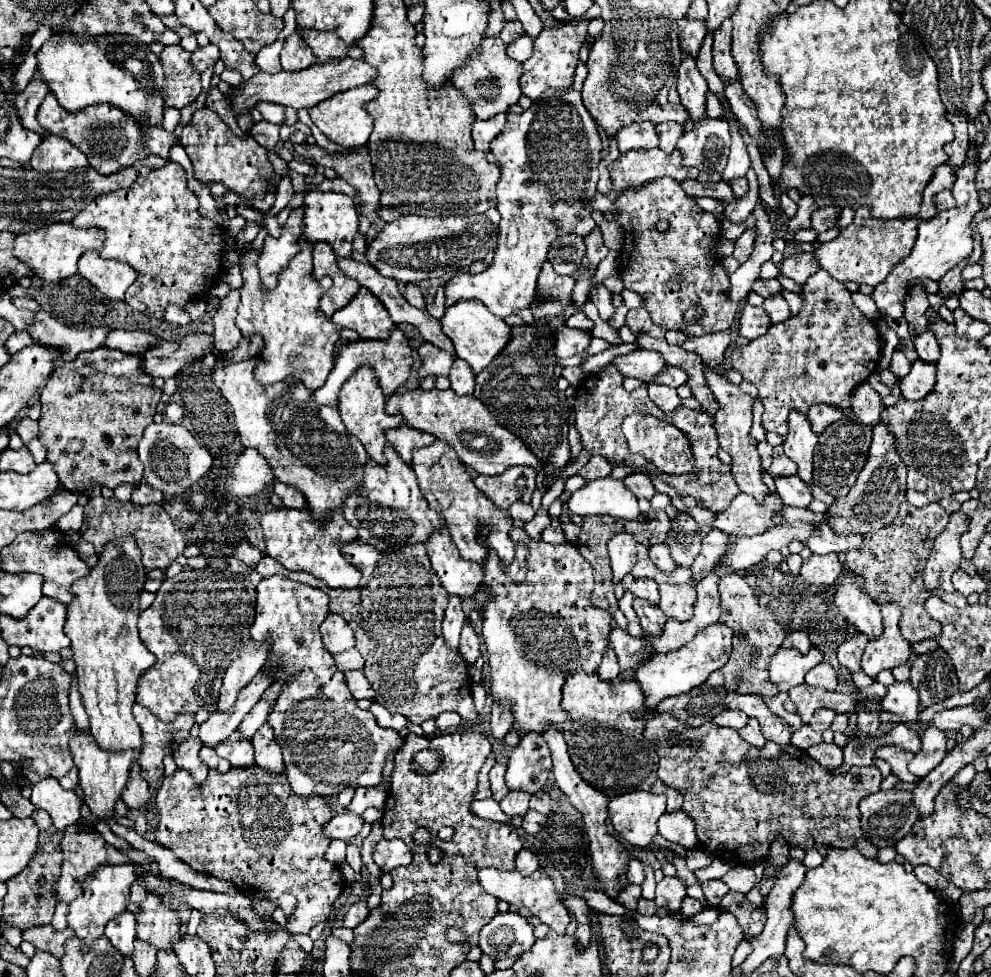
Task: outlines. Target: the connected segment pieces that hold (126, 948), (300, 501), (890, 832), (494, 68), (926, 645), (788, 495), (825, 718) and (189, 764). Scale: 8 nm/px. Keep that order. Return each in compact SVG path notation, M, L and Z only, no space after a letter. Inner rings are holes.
M124 912L122 916L118 916L112 922L108 922L106 936L114 944L114 948L122 952L122 956L132 958L134 940L136 940L136 918L134 918L134 914L132 912Z
M276 480L274 482L274 492L282 498L282 502L284 502L286 508L298 508L298 510L302 510L306 506L304 496L294 486L288 486L288 484L282 484L282 482Z
M908 790L876 792L860 802L860 822L864 838L876 848L894 848L918 820Z
M486 38L480 46L480 54L470 58L470 62L456 70L452 76L454 88L464 94L478 118L492 118L500 112L508 112L508 106L516 104L518 98L522 96L518 78L522 76L522 64L506 56L506 44L500 38Z
M934 639L923 640L922 642L911 645L912 652L916 652L916 654L932 653L937 649L939 649L939 645Z
M796 474L786 476L786 478L774 478L774 484L786 506L806 508L812 502L812 494L810 494L808 486Z
M816 710L814 716L812 716L812 720L810 720L810 726L812 726L816 732L824 732L824 730L832 724L834 716L836 716L834 710Z
M186 738L178 750L174 752L174 760L178 764L178 768L186 770L188 774L192 774L194 782L204 782L206 776L208 776L208 766L204 762L200 762L198 758L198 752L202 748L202 742L200 738Z

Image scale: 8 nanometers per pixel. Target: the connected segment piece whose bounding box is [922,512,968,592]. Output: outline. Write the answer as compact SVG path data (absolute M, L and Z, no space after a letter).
M962 512L950 514L950 522L946 530L934 540L934 548L930 552L928 564L922 570L926 590L936 590L946 586L946 592L954 592L950 576L958 570L962 560L960 536L968 530L968 518Z

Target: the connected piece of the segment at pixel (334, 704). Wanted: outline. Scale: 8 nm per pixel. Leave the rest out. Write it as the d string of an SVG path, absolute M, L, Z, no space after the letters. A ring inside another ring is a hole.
M284 576L264 578L256 586L256 592L256 620L250 628L252 640L270 642L268 658L274 658L274 654L282 654L282 658L286 658L286 670L282 670L278 678L286 678L288 682L286 686L282 686L278 702L274 702L274 706L270 708L268 724L274 730L278 746L282 748L286 778L292 790L302 796L336 796L344 788L378 786L382 782L382 768L386 764L386 756L394 750L400 750L404 738L394 728L380 728L371 712L360 710L356 706L356 698L346 688L344 674L336 670L332 654L324 650L318 626L328 614L328 596L320 588L312 588Z

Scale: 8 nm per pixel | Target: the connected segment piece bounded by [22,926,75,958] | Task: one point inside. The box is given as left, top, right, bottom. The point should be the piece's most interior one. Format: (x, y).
(46, 936)

